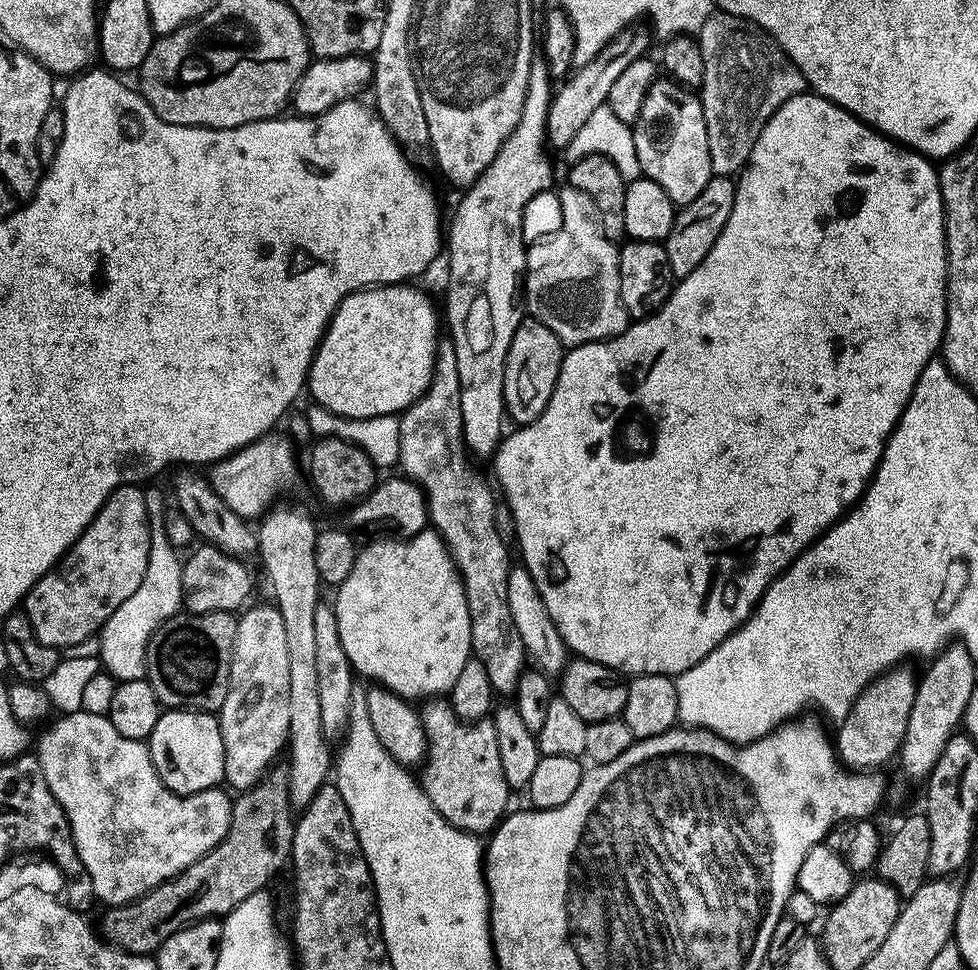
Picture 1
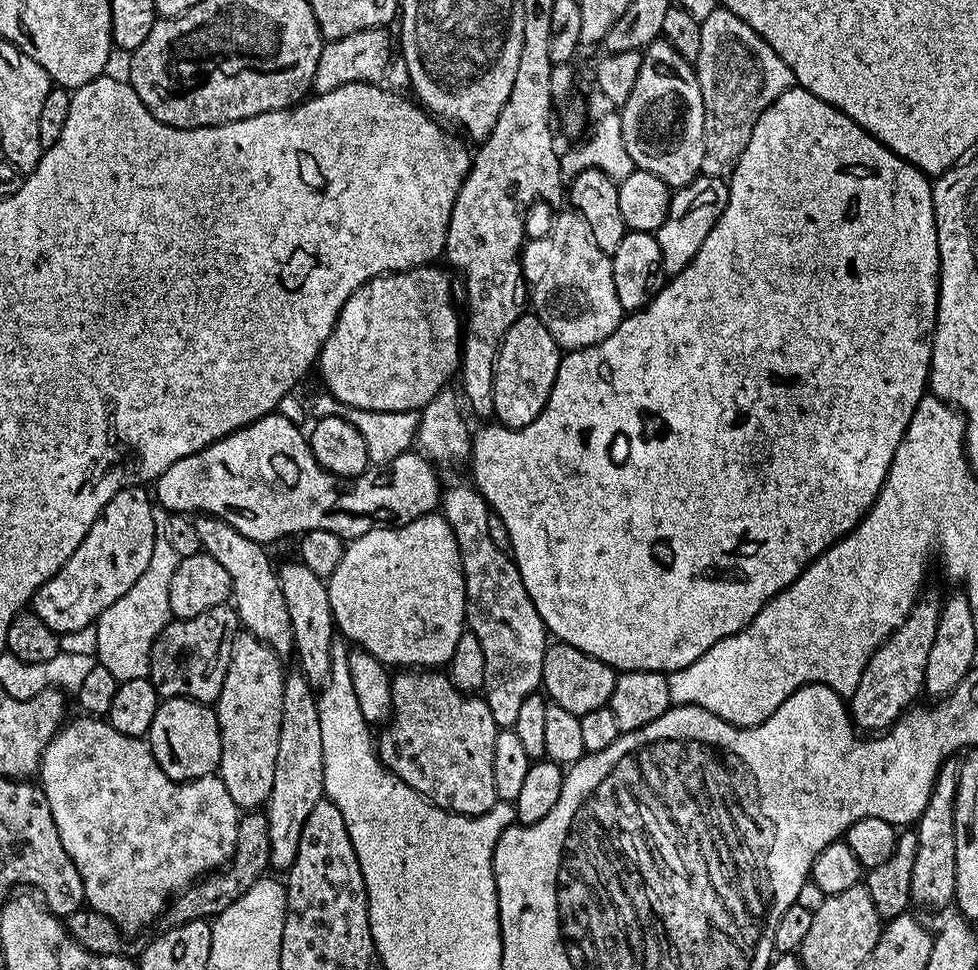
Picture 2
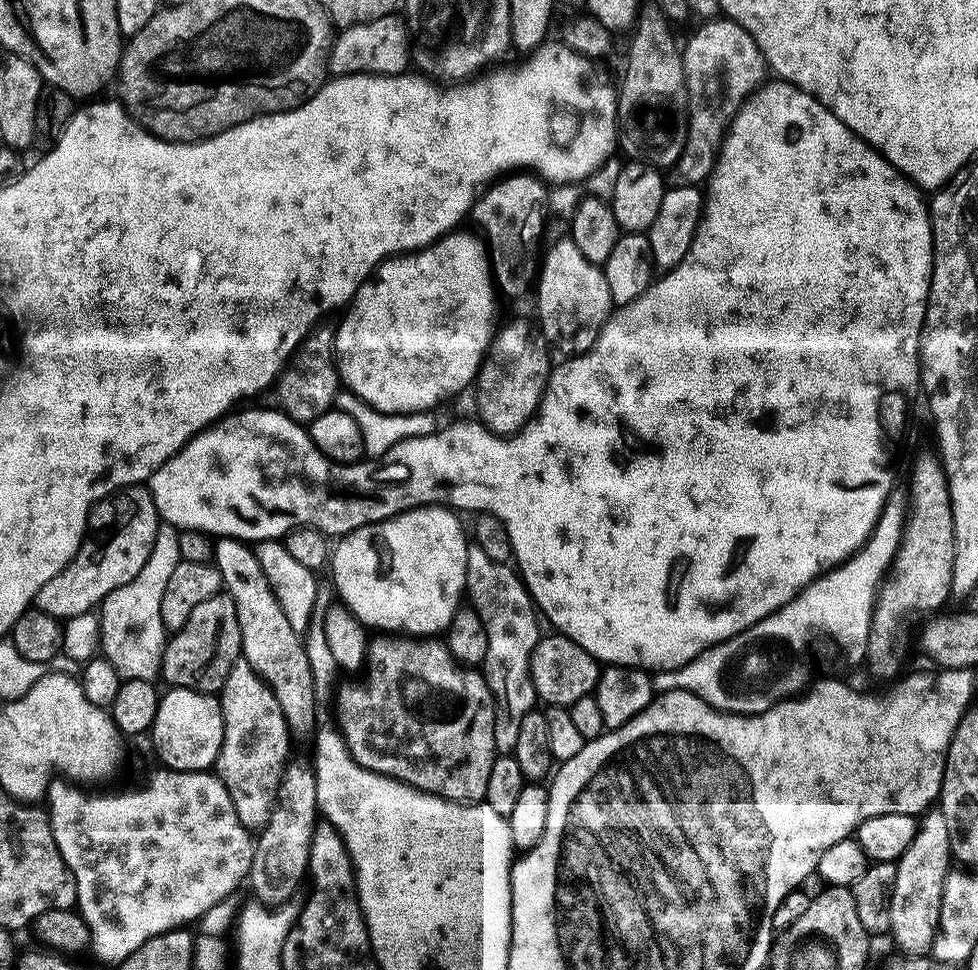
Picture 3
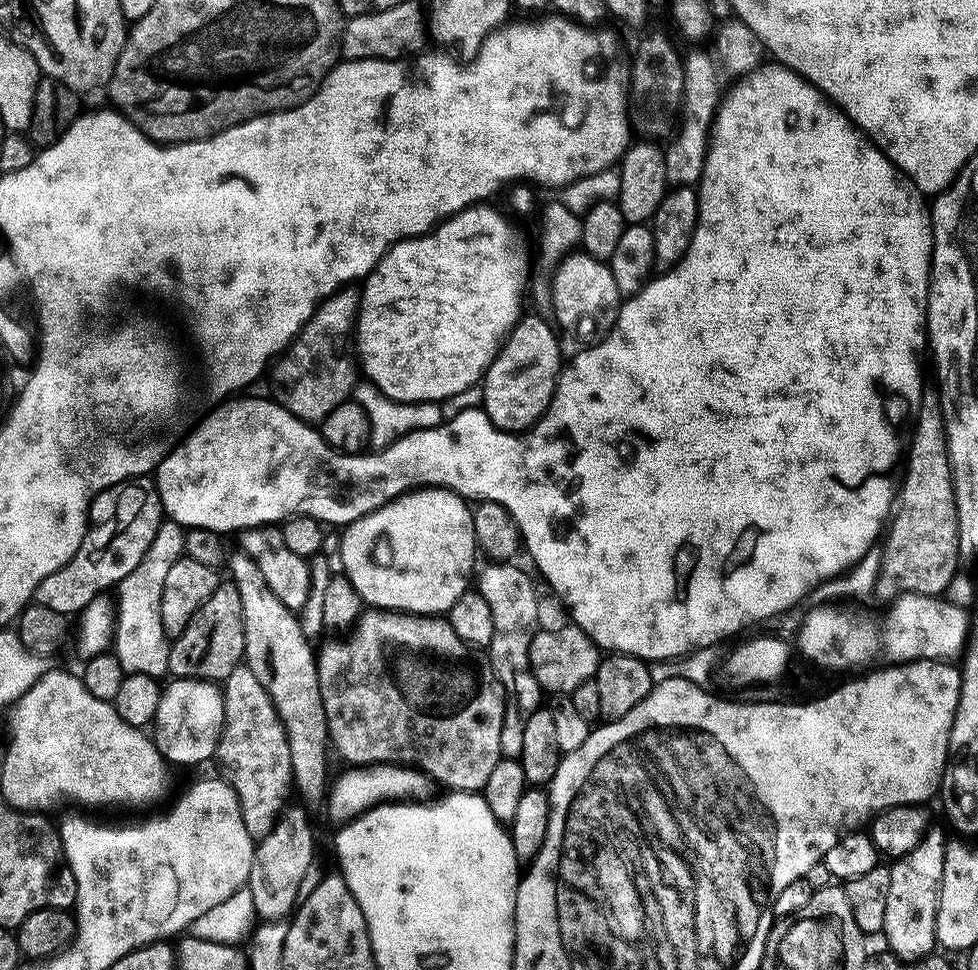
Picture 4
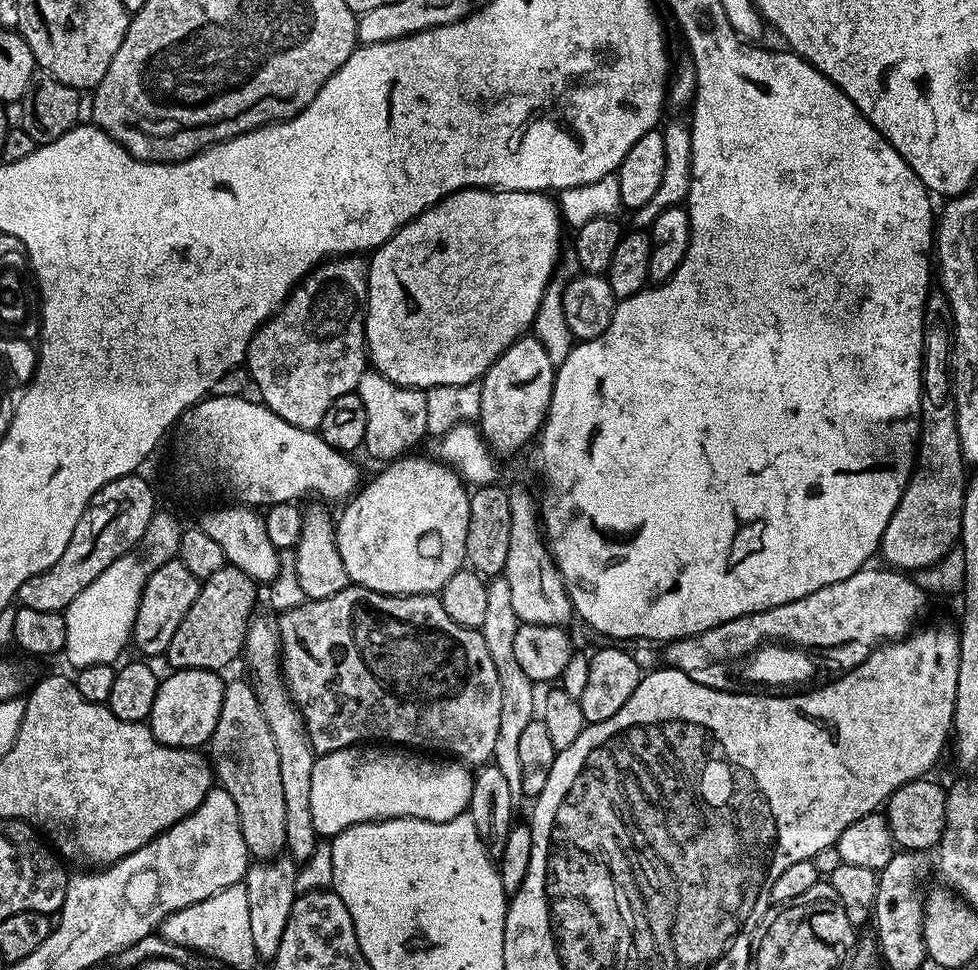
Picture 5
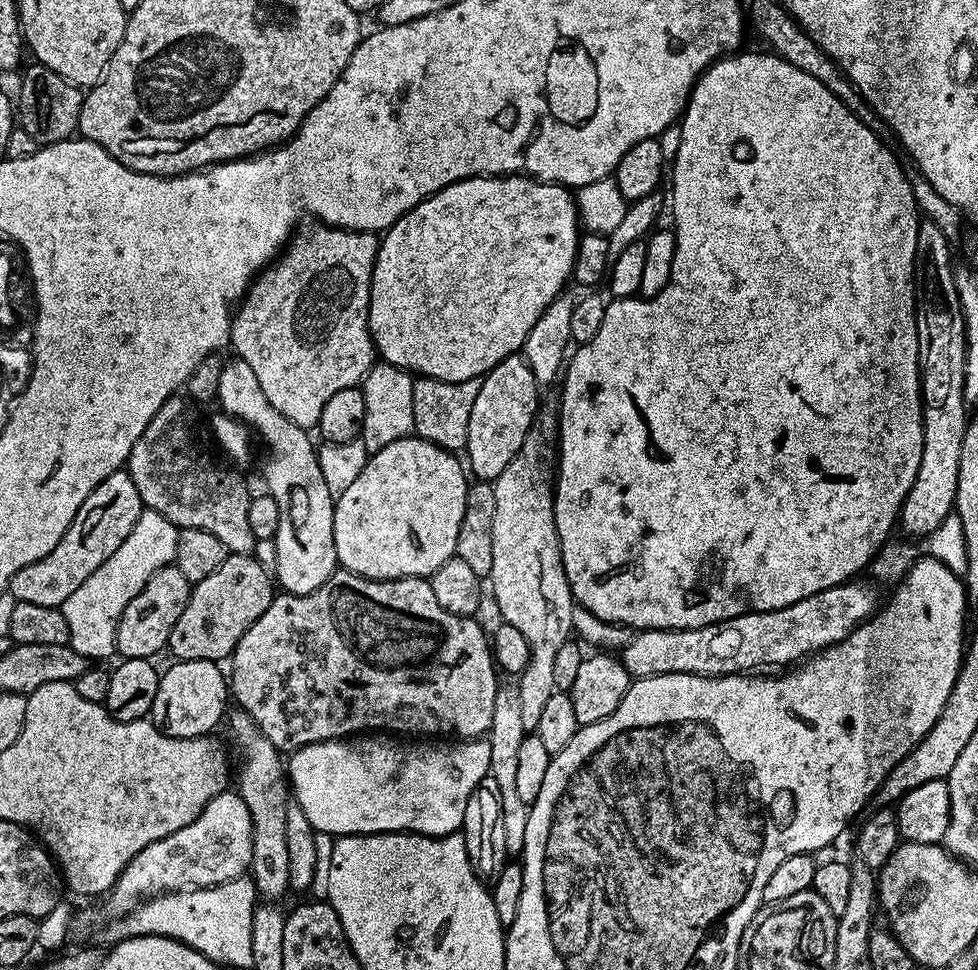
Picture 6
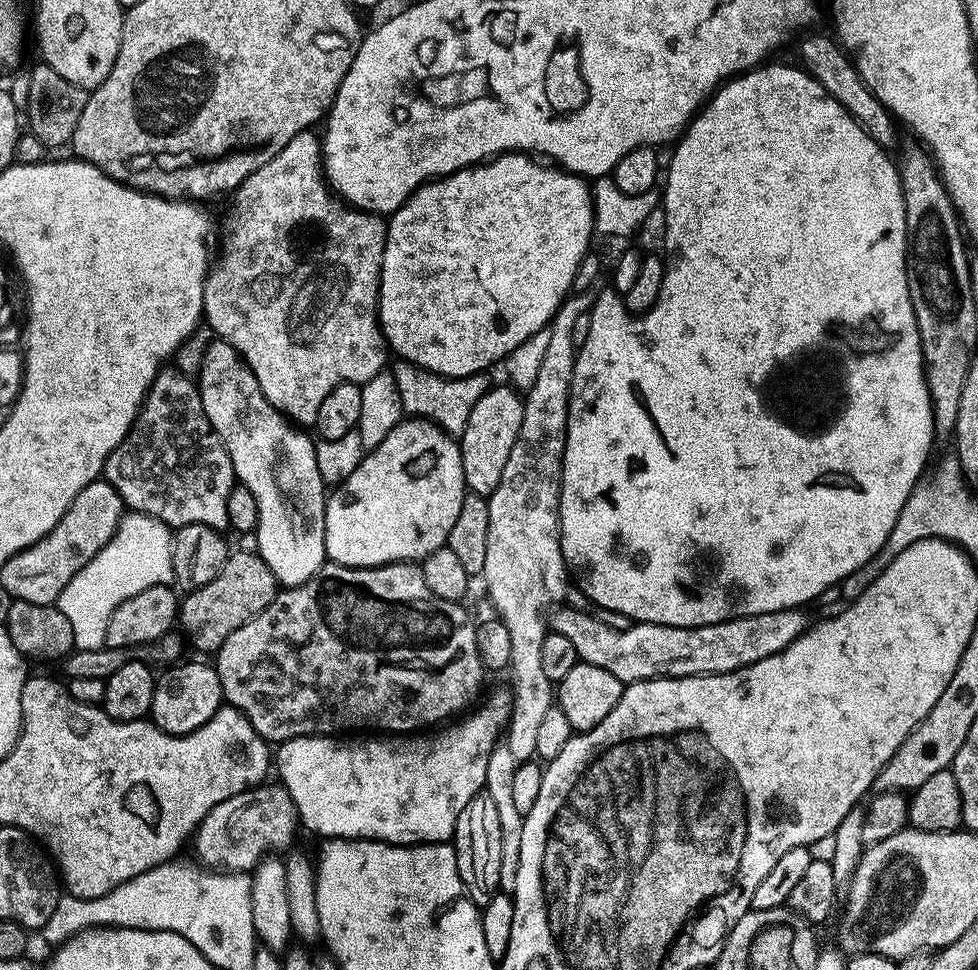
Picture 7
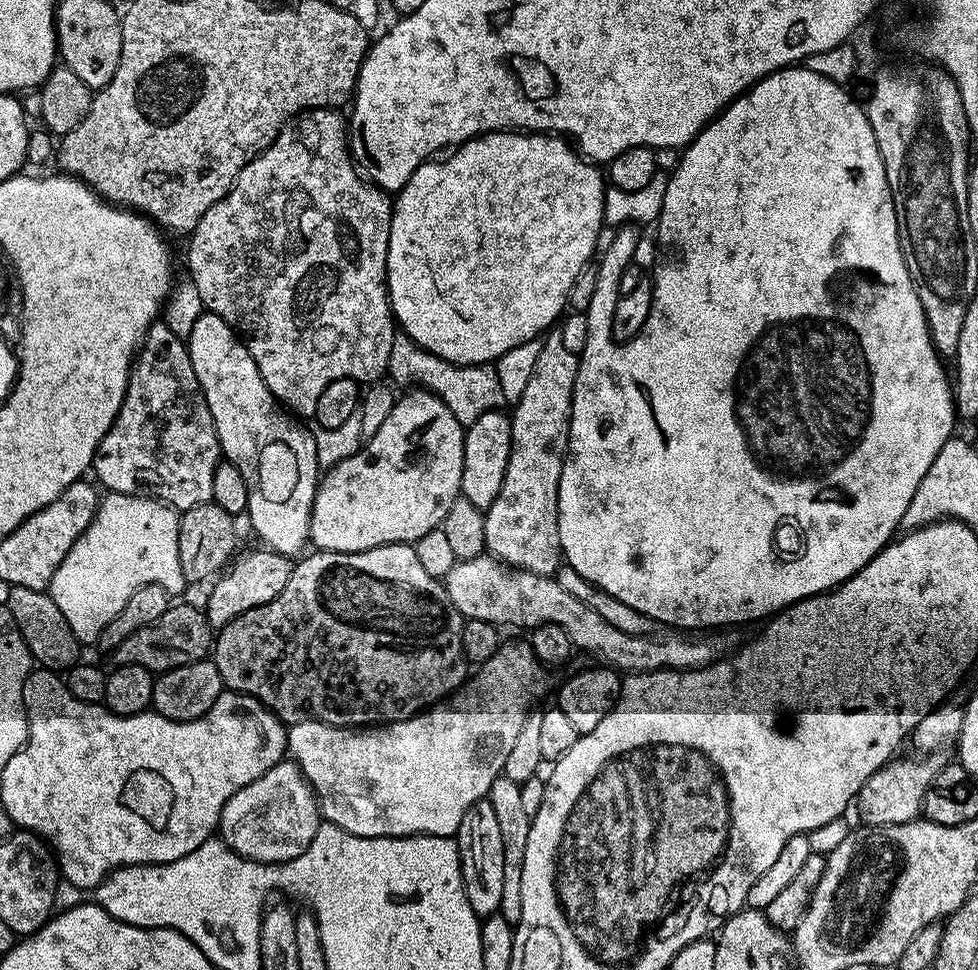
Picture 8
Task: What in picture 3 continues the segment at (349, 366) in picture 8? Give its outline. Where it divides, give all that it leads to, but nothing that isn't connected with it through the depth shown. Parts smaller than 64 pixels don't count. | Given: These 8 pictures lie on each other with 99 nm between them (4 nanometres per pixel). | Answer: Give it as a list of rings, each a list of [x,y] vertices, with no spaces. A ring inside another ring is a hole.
[[[314,334],[300,346],[294,357],[294,366],[281,375],[274,392],[280,395],[279,407],[287,412],[288,417],[307,426],[314,418],[333,411],[337,393],[341,388],[342,381],[336,366],[333,337]]]

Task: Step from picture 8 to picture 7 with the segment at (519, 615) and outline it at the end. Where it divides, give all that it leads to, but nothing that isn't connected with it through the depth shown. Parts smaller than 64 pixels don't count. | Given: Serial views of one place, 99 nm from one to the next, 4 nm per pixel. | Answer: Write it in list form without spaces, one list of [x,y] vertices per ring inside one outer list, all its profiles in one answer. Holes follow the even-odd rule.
[[[557,607],[551,613],[551,631],[570,638],[583,663],[610,670],[625,686],[639,680],[660,680],[663,676],[713,676],[733,672],[781,652],[810,626],[810,620],[751,620],[743,616],[697,628],[639,622],[629,623],[629,628],[615,628],[580,608],[568,607]]]

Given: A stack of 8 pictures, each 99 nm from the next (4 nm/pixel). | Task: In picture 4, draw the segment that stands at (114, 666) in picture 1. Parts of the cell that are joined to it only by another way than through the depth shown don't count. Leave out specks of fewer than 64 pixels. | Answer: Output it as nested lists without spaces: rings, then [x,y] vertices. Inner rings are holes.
[[[172,520],[161,521],[158,534],[155,535],[153,542],[142,562],[138,567],[120,580],[116,590],[119,591],[116,600],[116,615],[119,618],[118,622],[118,642],[115,643],[114,658],[121,671],[143,671],[145,674],[151,674],[156,679],[161,679],[169,673],[169,648],[157,644],[157,639],[154,634],[154,622],[160,616],[162,589],[166,584],[167,571],[169,571],[174,562],[180,560],[184,553],[184,533],[183,525],[175,523]]]

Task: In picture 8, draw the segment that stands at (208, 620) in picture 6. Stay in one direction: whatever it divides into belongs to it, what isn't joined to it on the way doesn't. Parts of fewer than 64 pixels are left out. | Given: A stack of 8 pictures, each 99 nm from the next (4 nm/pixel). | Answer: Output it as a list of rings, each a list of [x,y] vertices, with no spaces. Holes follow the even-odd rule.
[[[267,546],[259,547],[253,552],[241,551],[224,571],[215,577],[211,585],[213,588],[208,592],[208,601],[202,604],[203,612],[213,629],[225,628],[230,622],[234,622],[234,618],[246,614],[246,610],[254,610],[254,606],[266,606],[266,602],[274,602],[274,598],[282,594],[286,582],[290,582],[293,561]]]

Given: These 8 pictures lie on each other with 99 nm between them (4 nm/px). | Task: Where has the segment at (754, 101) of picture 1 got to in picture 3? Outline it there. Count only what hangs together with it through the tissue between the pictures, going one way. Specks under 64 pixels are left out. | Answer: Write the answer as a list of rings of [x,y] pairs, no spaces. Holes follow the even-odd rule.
[[[708,18],[682,48],[684,73],[688,83],[688,137],[684,140],[684,150],[674,165],[683,183],[700,186],[712,175],[720,146],[729,131],[734,106],[724,93],[724,72],[740,72],[741,97],[747,98],[765,83],[770,69],[764,60],[762,50],[744,27],[727,18]]]

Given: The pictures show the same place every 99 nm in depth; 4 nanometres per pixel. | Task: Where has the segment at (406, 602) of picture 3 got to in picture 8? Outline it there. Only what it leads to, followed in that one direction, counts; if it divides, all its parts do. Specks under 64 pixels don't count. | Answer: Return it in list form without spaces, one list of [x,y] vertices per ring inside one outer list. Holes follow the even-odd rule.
[[[408,390],[404,397],[395,401],[390,414],[378,428],[378,432],[366,440],[366,443],[352,457],[338,462],[323,473],[322,479],[316,489],[314,506],[312,507],[312,530],[310,540],[317,549],[326,552],[365,552],[374,546],[383,544],[412,544],[422,538],[424,534],[439,529],[450,506],[460,496],[460,483],[464,469],[464,433],[466,428],[460,424],[458,418],[450,412],[449,406],[442,398],[427,390]]]

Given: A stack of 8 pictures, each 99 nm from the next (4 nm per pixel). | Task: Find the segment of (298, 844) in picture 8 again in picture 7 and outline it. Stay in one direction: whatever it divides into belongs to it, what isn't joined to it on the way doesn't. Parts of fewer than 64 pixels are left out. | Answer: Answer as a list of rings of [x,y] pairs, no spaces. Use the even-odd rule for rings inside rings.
[[[276,782],[267,784],[234,794],[206,814],[194,837],[196,852],[205,865],[220,870],[251,870],[271,853],[271,848],[293,847],[296,824],[298,828],[296,804],[287,788]]]

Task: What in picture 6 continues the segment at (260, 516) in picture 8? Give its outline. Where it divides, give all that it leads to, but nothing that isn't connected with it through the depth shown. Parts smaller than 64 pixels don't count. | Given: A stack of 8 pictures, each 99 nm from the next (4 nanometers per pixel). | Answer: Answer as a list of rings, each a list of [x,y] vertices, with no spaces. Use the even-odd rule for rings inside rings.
[[[232,358],[232,361],[225,363],[218,378],[218,386],[215,399],[224,408],[223,411],[231,416],[233,420],[240,421],[253,433],[260,435],[262,443],[268,447],[268,461],[264,464],[264,484],[267,495],[278,502],[278,526],[274,537],[276,544],[276,572],[274,574],[277,583],[281,584],[284,592],[302,594],[313,593],[318,586],[324,585],[329,578],[337,571],[339,560],[334,546],[334,510],[336,505],[330,492],[327,489],[326,481],[322,476],[322,469],[319,466],[317,456],[317,445],[312,445],[312,440],[307,431],[290,422],[262,394],[262,386],[258,386],[258,377],[254,370],[242,359]]]

